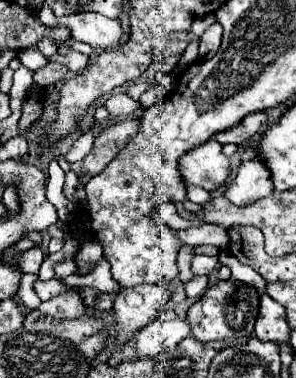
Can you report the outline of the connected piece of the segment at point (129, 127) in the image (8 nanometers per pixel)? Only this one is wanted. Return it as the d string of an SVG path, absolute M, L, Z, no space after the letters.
M121 119L115 125L103 129L95 137L91 153L79 163L71 163L71 171L85 185L93 175L107 167L107 163L117 155L117 151L121 151L121 147L129 141L129 137L137 133L137 127L139 127L137 119Z

